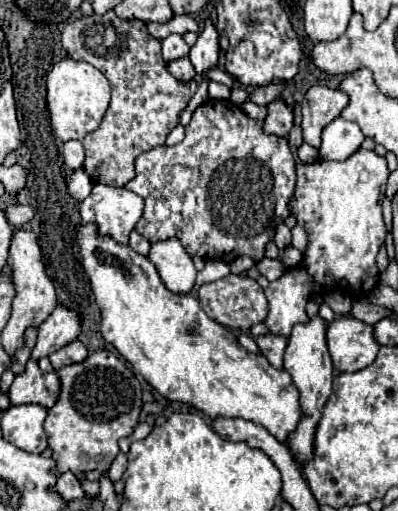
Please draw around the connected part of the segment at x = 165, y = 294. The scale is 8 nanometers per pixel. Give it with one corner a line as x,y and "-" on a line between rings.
94,226
78,228
78,244
82,266
102,312
102,338
118,350
118,354
132,366
136,374
140,374
160,396
168,398
170,402
190,404
196,410
202,410
210,420
228,416
244,418
264,426
278,442
288,442
290,434
304,418
304,412
298,402
298,390
286,370
276,370
262,354
252,354
240,346
236,336
226,326
206,316
194,296
170,292
162,284
156,266
146,256
136,254
130,246
116,244
112,238
102,240

